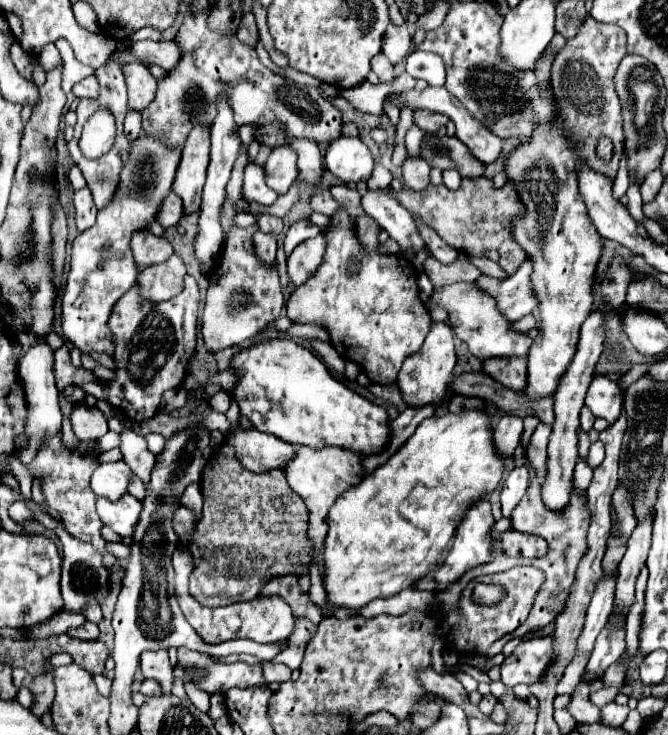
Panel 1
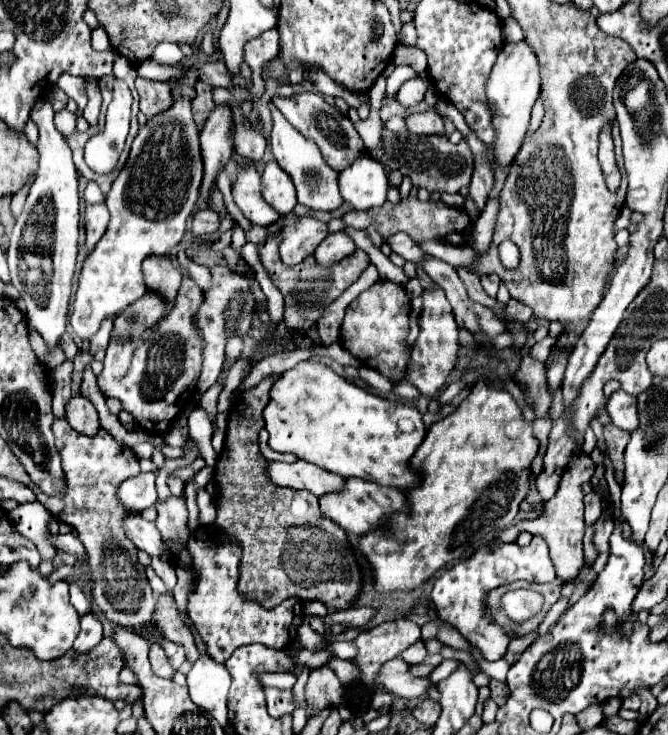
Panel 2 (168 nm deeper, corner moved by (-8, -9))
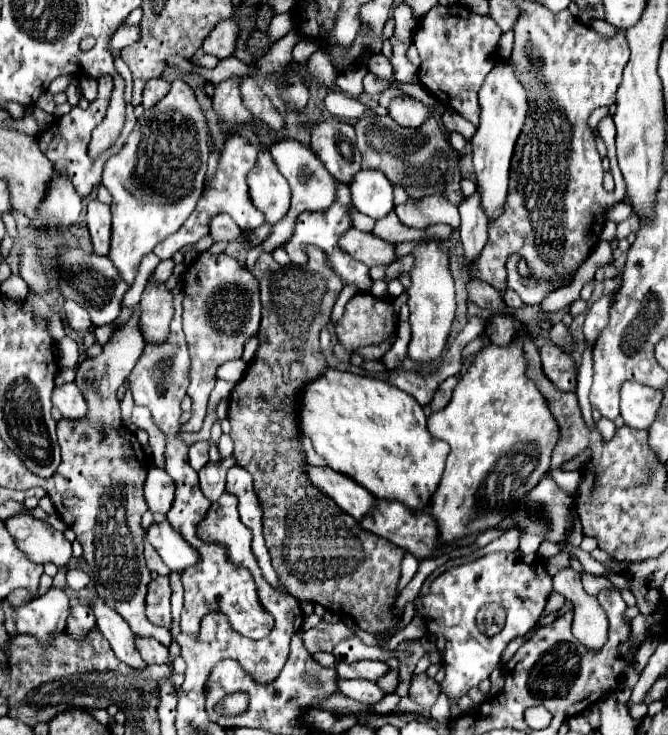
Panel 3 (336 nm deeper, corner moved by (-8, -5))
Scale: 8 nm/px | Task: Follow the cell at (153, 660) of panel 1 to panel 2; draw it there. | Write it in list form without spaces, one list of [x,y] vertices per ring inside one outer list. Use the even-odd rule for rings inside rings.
[[[151,644],[151,650],[149,650],[149,660],[151,660],[151,666],[153,666],[153,672],[161,678],[173,678],[173,668],[169,666],[167,662],[167,656],[163,652],[161,646],[157,644]]]

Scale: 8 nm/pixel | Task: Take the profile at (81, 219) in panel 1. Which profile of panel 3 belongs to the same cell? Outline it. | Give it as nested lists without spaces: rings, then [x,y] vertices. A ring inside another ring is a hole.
[[[91,200],[87,204],[87,228],[93,242],[93,252],[105,256],[109,252],[109,236],[111,236],[111,212],[109,206]]]

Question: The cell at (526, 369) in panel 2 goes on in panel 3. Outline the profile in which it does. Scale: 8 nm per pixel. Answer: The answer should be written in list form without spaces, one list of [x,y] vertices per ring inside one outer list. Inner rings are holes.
[[[545,344],[539,348],[541,354],[541,366],[545,376],[561,390],[561,392],[569,392],[575,390],[575,362],[561,352],[559,346],[555,344]]]

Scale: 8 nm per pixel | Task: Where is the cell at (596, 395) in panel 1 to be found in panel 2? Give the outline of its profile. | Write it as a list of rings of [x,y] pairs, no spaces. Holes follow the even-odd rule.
[[[617,390],[609,396],[607,412],[615,426],[621,430],[633,432],[639,426],[639,412],[637,412],[637,398],[627,394],[625,390]]]

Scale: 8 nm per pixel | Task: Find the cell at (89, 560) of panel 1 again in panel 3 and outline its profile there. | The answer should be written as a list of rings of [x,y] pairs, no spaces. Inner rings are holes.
[[[23,512],[5,520],[9,534],[15,544],[29,554],[29,558],[37,564],[55,562],[57,566],[65,566],[69,562],[69,546],[71,542],[43,520],[35,520],[31,514]]]

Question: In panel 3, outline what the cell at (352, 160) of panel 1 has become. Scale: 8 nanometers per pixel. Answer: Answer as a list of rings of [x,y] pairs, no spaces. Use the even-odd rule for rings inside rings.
[[[359,170],[349,182],[353,206],[379,220],[393,210],[393,186],[381,170]]]

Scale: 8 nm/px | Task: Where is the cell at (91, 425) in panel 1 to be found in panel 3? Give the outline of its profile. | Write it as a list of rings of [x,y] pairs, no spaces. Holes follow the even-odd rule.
[[[63,384],[55,388],[51,402],[67,420],[79,420],[87,414],[87,402],[75,384]]]

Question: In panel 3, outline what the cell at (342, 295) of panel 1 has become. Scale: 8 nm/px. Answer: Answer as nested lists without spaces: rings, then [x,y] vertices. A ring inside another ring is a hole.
[[[369,292],[355,294],[339,320],[335,332],[347,352],[359,346],[377,346],[395,334],[395,310],[391,298],[377,298]]]

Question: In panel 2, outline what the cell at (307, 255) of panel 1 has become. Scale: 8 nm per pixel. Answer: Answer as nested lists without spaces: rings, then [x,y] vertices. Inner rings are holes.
[[[333,232],[327,236],[327,240],[321,242],[321,246],[315,252],[315,260],[321,266],[333,266],[345,256],[351,256],[357,250],[353,238],[345,232]]]

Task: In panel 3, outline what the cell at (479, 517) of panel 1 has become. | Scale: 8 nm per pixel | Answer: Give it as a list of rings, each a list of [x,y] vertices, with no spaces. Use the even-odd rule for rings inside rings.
[[[521,550],[493,552],[479,560],[451,566],[431,582],[431,592],[419,606],[419,614],[427,618],[425,624],[429,634],[437,636],[437,648],[443,656],[445,670],[445,678],[439,686],[449,700],[451,718],[461,714],[457,706],[459,698],[463,698],[473,686],[479,686],[479,682],[489,678],[489,674],[497,668],[507,644],[517,636],[525,636],[529,628],[535,626],[549,594],[551,576],[545,570],[543,558],[523,556]],[[491,602],[501,604],[507,614],[505,626],[497,636],[481,634],[475,622],[479,608]]]

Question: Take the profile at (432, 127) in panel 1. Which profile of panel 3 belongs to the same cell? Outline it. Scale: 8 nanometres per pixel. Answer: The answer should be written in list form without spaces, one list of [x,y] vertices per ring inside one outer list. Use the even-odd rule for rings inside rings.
[[[399,96],[391,100],[389,116],[401,126],[419,128],[429,118],[429,108],[411,96]]]

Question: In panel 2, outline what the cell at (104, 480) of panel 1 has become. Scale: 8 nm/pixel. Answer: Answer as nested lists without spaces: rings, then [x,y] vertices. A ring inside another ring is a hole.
[[[147,472],[147,474],[139,474],[135,478],[125,480],[119,486],[119,498],[125,506],[141,512],[149,506],[155,506],[157,502],[157,490],[155,490],[155,474]]]

